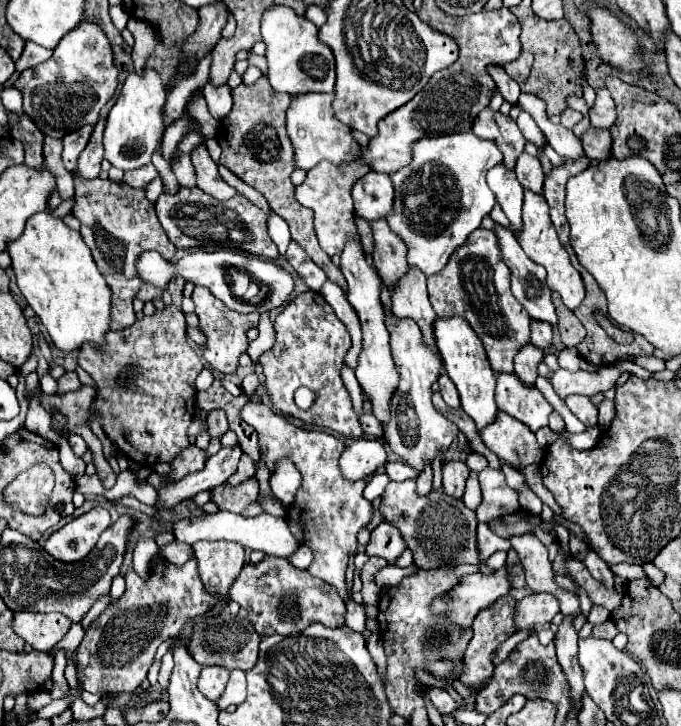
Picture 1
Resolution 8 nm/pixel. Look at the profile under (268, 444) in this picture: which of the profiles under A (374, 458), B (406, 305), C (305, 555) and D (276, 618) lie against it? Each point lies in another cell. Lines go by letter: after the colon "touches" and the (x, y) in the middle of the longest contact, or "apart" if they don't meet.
A: touches (343, 474)
B: apart
C: touches (311, 551)
D: touches (327, 583)

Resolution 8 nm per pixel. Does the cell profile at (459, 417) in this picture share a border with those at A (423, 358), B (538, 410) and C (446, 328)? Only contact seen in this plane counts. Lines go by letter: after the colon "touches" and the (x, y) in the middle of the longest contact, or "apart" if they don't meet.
A: touches (441, 413)
B: apart
C: touches (471, 419)

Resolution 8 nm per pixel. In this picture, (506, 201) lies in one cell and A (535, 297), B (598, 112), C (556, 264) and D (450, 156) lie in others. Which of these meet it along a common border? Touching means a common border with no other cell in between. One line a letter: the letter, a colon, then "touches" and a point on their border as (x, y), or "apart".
A: touches (513, 232)
B: apart
C: touches (521, 213)
D: touches (487, 182)

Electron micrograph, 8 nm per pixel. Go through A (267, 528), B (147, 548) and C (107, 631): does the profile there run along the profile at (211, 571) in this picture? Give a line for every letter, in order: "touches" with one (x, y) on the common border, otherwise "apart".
A: touches (221, 539)
B: apart
C: touches (201, 580)

